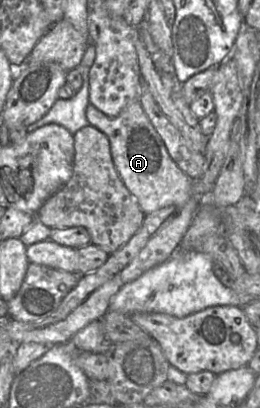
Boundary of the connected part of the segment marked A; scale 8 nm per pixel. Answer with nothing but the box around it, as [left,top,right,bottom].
[86,100,192,214]

